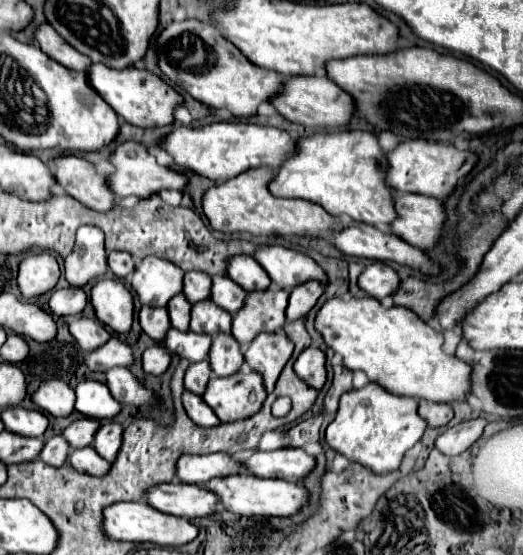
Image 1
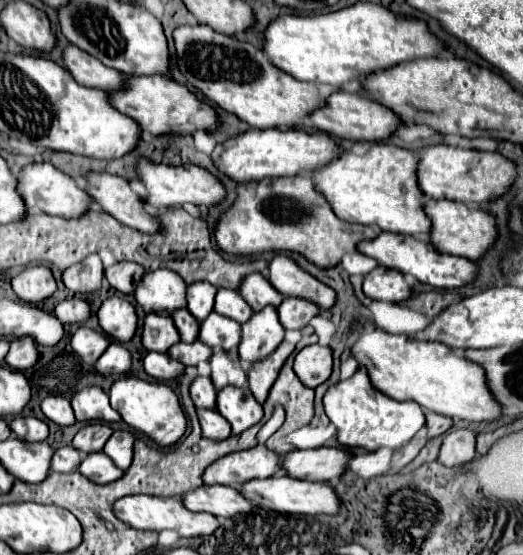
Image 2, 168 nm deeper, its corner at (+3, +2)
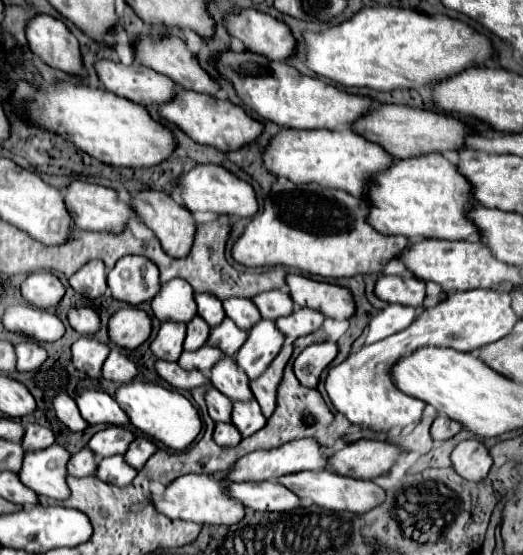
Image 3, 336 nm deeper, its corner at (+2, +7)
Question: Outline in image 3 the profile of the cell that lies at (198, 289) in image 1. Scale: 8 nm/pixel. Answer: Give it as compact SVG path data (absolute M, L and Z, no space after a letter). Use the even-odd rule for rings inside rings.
M195 295L197 301L197 311L199 315L209 323L209 327L219 325L225 319L225 309L223 303L219 299L215 299L213 295Z

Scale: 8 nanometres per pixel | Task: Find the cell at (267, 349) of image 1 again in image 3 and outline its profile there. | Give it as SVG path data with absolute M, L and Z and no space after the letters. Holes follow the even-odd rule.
M287 343L283 345L283 349L279 351L279 355L273 359L273 363L267 367L267 371L259 377L251 381L251 391L257 399L257 403L263 409L263 415L269 419L275 411L275 399L277 399L277 387L283 379L283 369L287 365L287 361L291 359L293 353L293 345Z

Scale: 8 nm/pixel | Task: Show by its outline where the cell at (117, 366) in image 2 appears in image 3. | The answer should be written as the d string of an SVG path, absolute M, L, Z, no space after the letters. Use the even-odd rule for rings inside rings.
M113 349L103 365L103 377L115 383L129 383L135 379L135 375L137 375L135 363L119 349Z

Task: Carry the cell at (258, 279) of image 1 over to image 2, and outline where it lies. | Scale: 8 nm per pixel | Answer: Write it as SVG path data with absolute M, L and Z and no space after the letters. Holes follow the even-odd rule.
M258 272L246 274L240 282L238 292L242 294L242 298L252 306L252 310L256 312L258 308L264 308L266 304L274 304L278 306L282 302L282 294L276 292L276 288Z

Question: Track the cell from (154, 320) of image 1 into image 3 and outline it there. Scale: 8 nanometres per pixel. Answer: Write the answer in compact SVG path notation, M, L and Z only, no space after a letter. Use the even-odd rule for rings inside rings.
M161 323L157 337L151 343L151 351L163 361L177 361L183 353L185 325L183 323Z

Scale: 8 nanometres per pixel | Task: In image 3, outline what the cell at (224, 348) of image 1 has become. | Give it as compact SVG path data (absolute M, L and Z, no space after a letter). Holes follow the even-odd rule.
M223 357L219 365L211 369L211 383L215 389L219 389L223 395L227 395L231 401L251 401L253 393L249 389L249 379L235 367L233 357Z

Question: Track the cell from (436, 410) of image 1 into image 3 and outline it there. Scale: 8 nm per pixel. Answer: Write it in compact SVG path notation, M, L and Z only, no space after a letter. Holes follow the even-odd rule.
M437 415L437 419L431 425L431 437L433 439L451 439L461 431L461 425L445 415Z

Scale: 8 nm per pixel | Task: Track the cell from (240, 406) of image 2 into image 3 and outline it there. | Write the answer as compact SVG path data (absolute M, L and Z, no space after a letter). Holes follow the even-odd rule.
M257 401L253 403L233 403L233 425L239 429L243 437L253 435L255 431L263 429L267 419L261 413Z

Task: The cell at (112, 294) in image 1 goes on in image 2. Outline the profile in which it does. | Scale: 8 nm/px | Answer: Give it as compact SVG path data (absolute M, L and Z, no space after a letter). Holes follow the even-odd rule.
M122 296L106 298L98 310L98 320L102 330L118 342L128 342L134 336L138 324L134 306Z

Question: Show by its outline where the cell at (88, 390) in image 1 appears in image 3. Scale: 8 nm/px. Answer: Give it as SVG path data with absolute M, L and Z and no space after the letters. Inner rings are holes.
M85 391L77 399L83 419L91 425L127 425L129 417L119 409L117 401L105 391Z

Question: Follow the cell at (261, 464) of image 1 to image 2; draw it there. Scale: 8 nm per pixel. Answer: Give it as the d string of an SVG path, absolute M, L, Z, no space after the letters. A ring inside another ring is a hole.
M344 448L292 450L280 456L280 466L290 478L330 482L346 470L348 452Z

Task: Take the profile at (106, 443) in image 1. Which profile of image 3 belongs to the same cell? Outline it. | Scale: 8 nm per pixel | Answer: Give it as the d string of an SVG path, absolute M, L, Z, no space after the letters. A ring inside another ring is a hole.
M137 437L135 443L131 443L125 459L127 459L127 463L131 463L135 469L141 469L155 451L159 451L159 447L157 447L151 439L147 439L147 437Z

